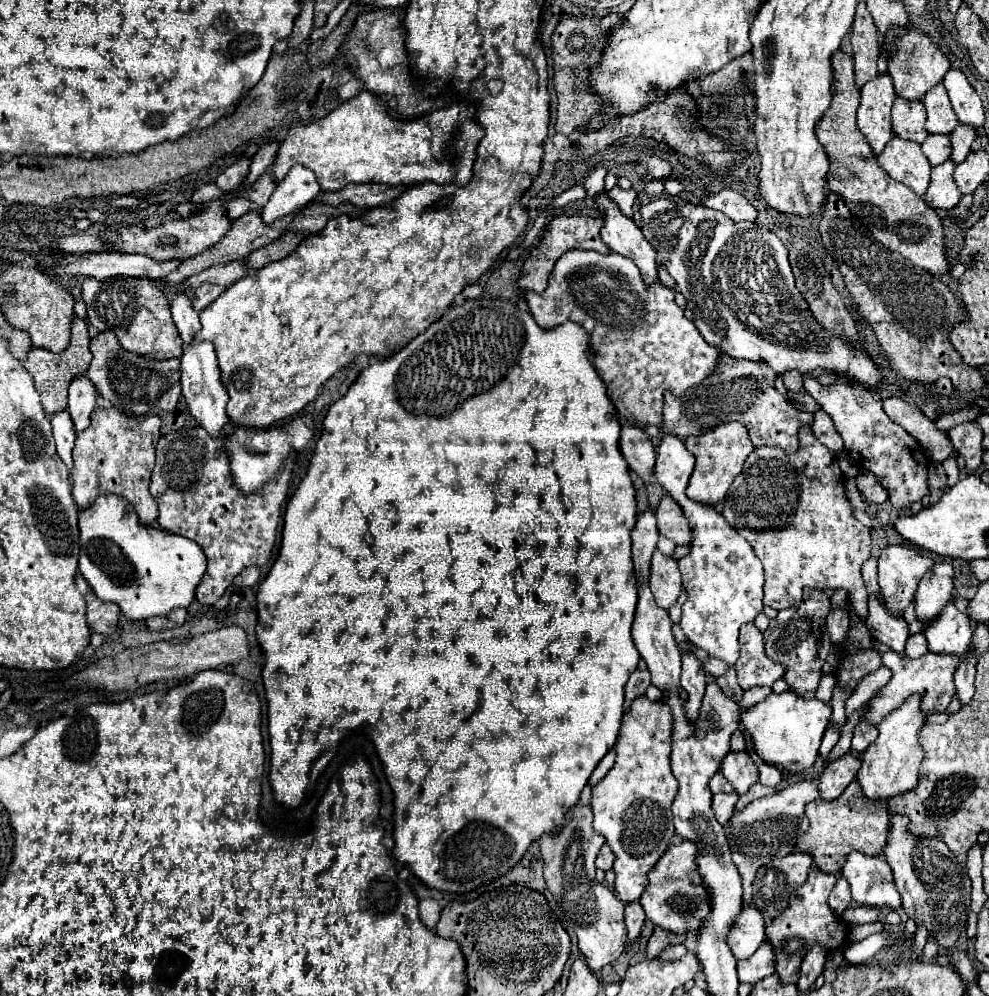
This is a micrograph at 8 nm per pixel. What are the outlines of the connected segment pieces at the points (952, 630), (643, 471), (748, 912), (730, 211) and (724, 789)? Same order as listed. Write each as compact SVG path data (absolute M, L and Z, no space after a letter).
M951 603L949 609L945 609L945 613L941 613L941 617L937 617L929 629L925 629L925 637L931 653L961 657L967 653L973 637L969 617L957 611Z
M623 425L619 449L625 461L629 463L631 471L635 471L645 483L651 483L651 475L655 467L655 449L645 429Z
M753 905L743 907L743 911L735 921L735 927L729 931L729 947L735 959L751 957L763 939L765 939L765 923L761 913L757 913Z
M723 189L717 195L711 195L711 197L703 199L684 194L685 192L678 194L678 196L684 201L689 199L690 202L693 202L694 200L693 204L717 209L717 211L725 213L733 221L755 221L755 217L757 217L755 207L741 193L731 191L731 189Z
M717 771L715 775L713 775L713 779L711 779L711 783L709 783L709 787L711 787L711 791L713 793L735 793L735 789L733 789L733 785Z

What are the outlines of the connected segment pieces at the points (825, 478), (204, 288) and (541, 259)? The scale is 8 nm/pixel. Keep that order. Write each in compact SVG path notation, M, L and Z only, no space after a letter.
M801 429L797 453L781 453L773 447L755 449L723 501L723 517L751 543L763 563L767 607L777 611L797 607L803 587L845 589L865 623L867 589L861 567L871 555L871 531L853 517L837 459L813 437L811 429Z
M203 283L201 287L195 289L193 307L195 307L197 311L203 311L209 303L213 303L213 301L223 293L223 289L225 289L225 287L221 287L221 285Z
M559 215L559 217L555 217L549 223L541 243L535 247L535 251L531 251L529 259L523 265L523 273L527 273L527 275L521 275L521 281L519 281L521 291L531 289L531 291L541 293L545 289L545 285L547 285L547 277L549 277L555 261L569 249L595 249L599 253L609 253L609 247L599 237L599 229L601 229L599 219L591 219L591 217L583 217L583 215L573 215L573 217Z

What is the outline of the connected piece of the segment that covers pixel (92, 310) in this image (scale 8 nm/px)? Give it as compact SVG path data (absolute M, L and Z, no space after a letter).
M95 277L83 279L83 301L87 305L87 319L97 331L111 329L121 347L145 357L171 359L181 357L181 335L173 325L169 313L169 299L157 281L147 281L141 277L109 277L107 281L97 281Z

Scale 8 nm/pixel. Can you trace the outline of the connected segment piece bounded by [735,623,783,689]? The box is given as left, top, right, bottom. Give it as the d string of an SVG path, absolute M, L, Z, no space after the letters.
M755 623L743 625L741 635L741 657L735 663L737 681L743 689L755 685L773 685L783 677L783 671L777 663L769 661L763 649L763 633L755 627Z

